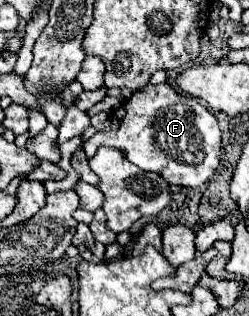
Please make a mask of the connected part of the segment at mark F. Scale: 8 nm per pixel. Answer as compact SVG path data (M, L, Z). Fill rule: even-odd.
M148 84L124 100L110 114L110 128L96 132L84 142L86 156L92 158L100 146L116 148L138 168L160 174L168 184L188 188L202 186L216 172L222 152L214 114L196 98L174 90L170 84Z

